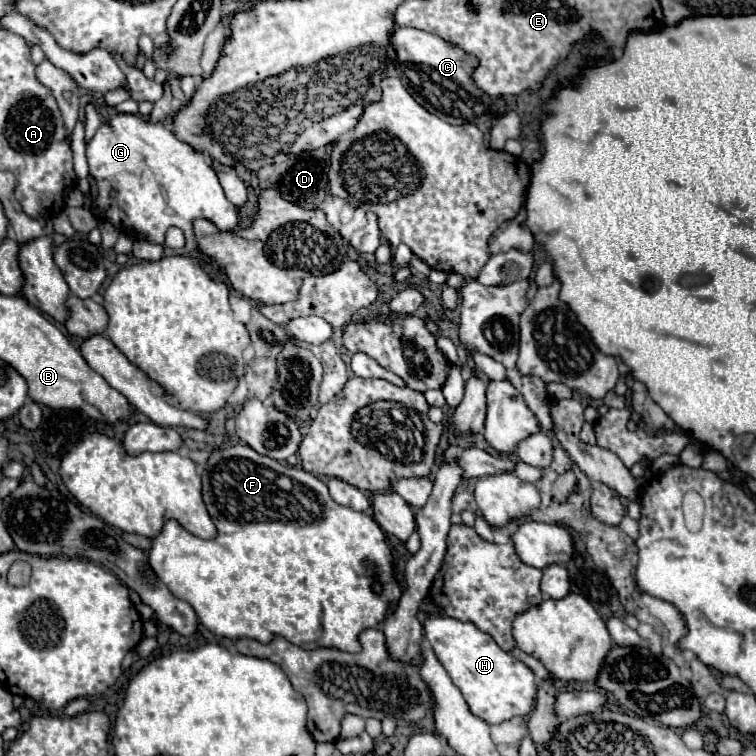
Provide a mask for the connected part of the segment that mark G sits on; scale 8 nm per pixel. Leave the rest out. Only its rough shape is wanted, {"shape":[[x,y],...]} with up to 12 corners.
{"shape":[[114,114],[86,142],[100,220],[164,246],[236,208],[207,153]]}

